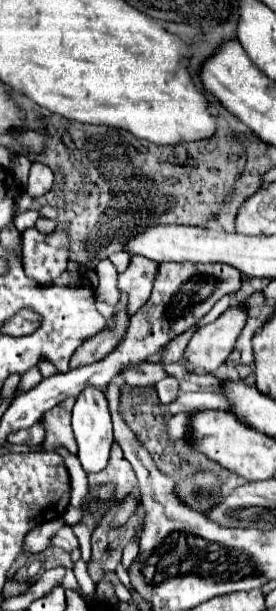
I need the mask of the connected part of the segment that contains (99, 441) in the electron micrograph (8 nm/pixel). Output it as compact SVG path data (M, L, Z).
M86 387L74 405L72 411L72 429L74 437L78 443L78 459L84 467L86 473L96 473L102 471L108 465L108 455L110 455L110 445L114 441L112 437L112 423L110 423L110 411L106 403L106 395L102 389L96 387Z

